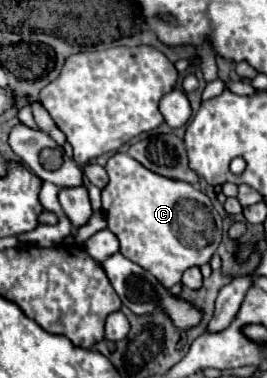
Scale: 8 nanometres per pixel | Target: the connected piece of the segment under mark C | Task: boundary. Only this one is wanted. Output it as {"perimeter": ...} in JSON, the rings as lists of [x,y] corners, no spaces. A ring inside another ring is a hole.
{"perimeter":[[[115,153],[107,161],[109,183],[103,189],[103,211],[109,231],[113,231],[121,243],[121,253],[139,263],[143,269],[153,273],[165,287],[173,287],[181,281],[189,267],[201,267],[211,261],[213,253],[221,243],[221,215],[215,211],[209,197],[185,181],[167,179],[151,173],[141,163],[131,159],[127,153]]]}

